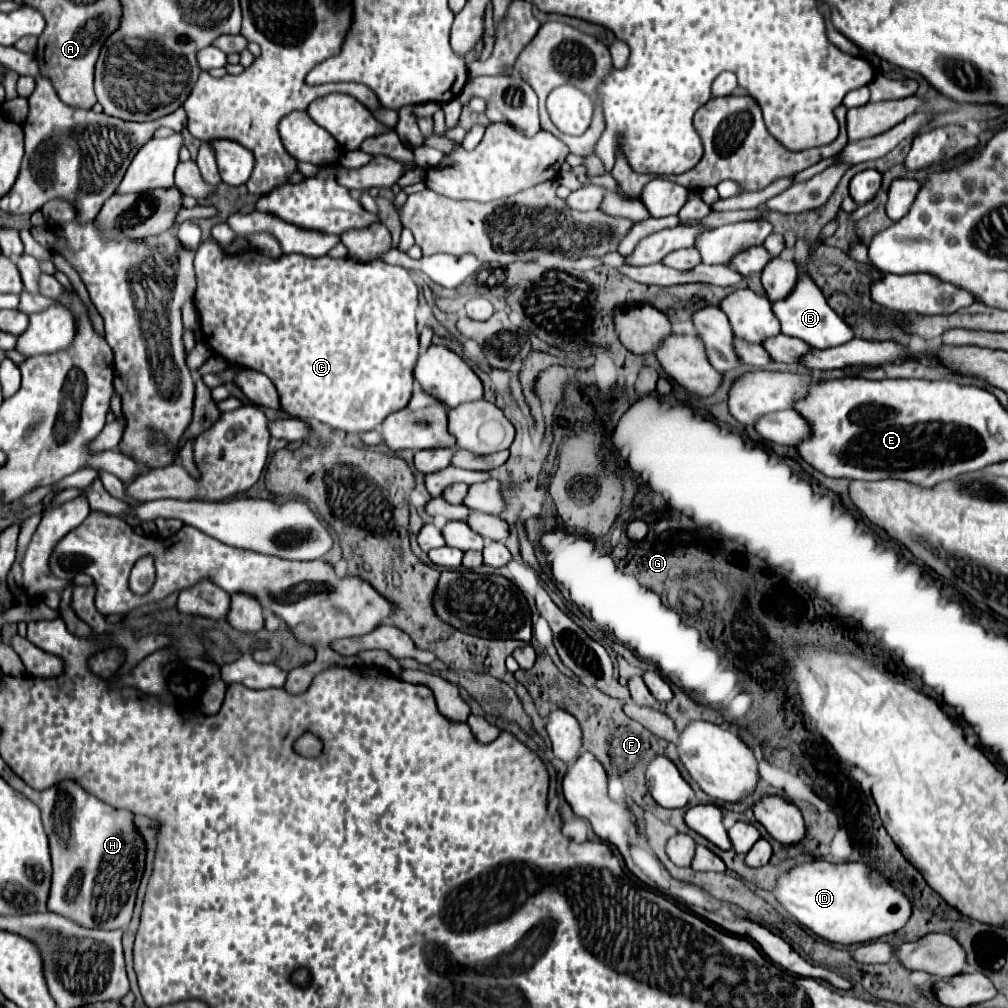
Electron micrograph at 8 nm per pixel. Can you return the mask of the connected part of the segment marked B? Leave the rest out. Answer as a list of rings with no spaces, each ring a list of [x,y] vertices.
[[[809,275],[799,277],[797,287],[789,295],[789,299],[781,299],[781,301],[773,303],[773,313],[777,315],[777,319],[781,323],[781,333],[803,339],[813,349],[837,347],[837,345],[843,345],[855,337],[853,329],[827,305],[819,287],[813,287],[813,281],[809,279]]]

